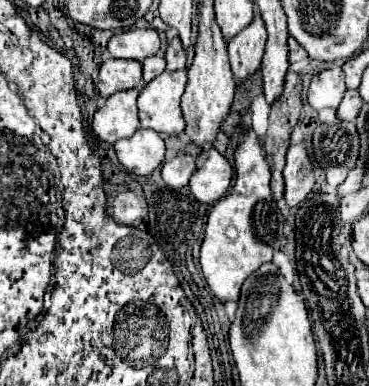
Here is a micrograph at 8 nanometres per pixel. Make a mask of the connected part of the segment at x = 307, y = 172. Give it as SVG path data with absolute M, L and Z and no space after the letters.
M290 145L286 155L284 167L284 181L286 181L286 205L296 207L306 199L306 195L314 187L314 167L306 153L304 145Z

